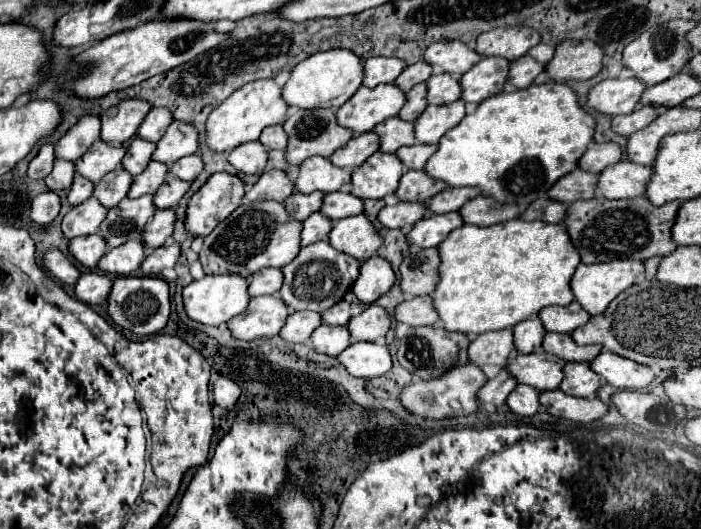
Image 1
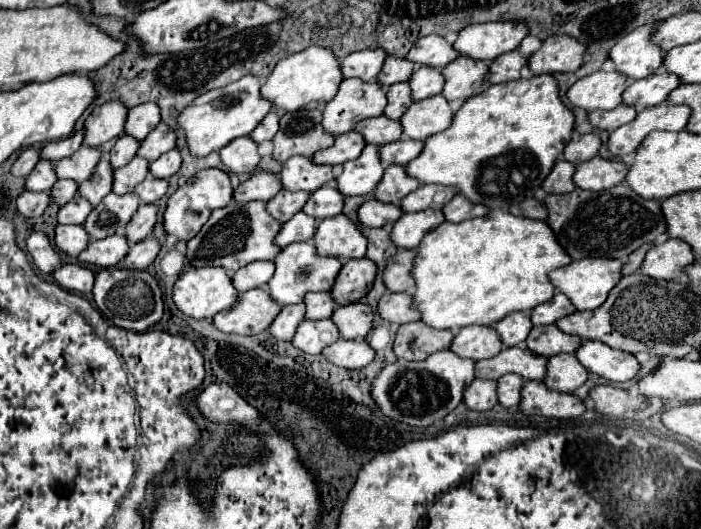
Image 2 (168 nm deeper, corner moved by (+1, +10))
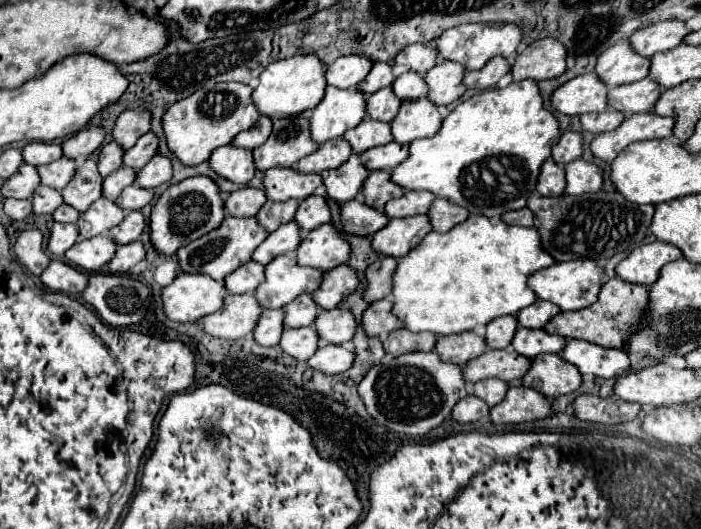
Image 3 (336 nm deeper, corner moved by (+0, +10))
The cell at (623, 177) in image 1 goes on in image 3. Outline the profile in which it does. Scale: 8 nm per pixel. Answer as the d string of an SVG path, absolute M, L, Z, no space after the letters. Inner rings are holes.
M584 159L566 165L566 195L582 195L600 191L604 185L604 171Z

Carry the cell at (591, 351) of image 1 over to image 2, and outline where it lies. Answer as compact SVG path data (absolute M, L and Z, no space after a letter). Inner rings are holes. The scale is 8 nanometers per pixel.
M543 325L531 329L525 345L537 355L553 357L557 353L575 353L575 349L581 345L581 339L559 331L555 325Z

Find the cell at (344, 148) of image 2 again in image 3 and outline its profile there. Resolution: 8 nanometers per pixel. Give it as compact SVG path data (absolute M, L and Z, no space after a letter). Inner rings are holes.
M338 137L338 139L322 143L316 153L300 159L296 169L302 173L322 173L322 171L340 167L342 163L348 161L350 155L352 155L350 143L344 137Z

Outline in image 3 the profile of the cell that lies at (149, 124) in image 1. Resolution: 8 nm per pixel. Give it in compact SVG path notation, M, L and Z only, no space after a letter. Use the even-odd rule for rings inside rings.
M128 109L116 119L112 135L124 149L130 149L134 147L138 137L150 131L150 121L152 115L148 113L148 109Z

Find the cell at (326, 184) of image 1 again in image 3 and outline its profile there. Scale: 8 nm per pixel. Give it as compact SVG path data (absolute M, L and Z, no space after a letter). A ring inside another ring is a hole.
M272 167L264 177L264 187L272 201L286 201L292 197L306 199L318 185L322 185L322 175L300 173L294 167Z

